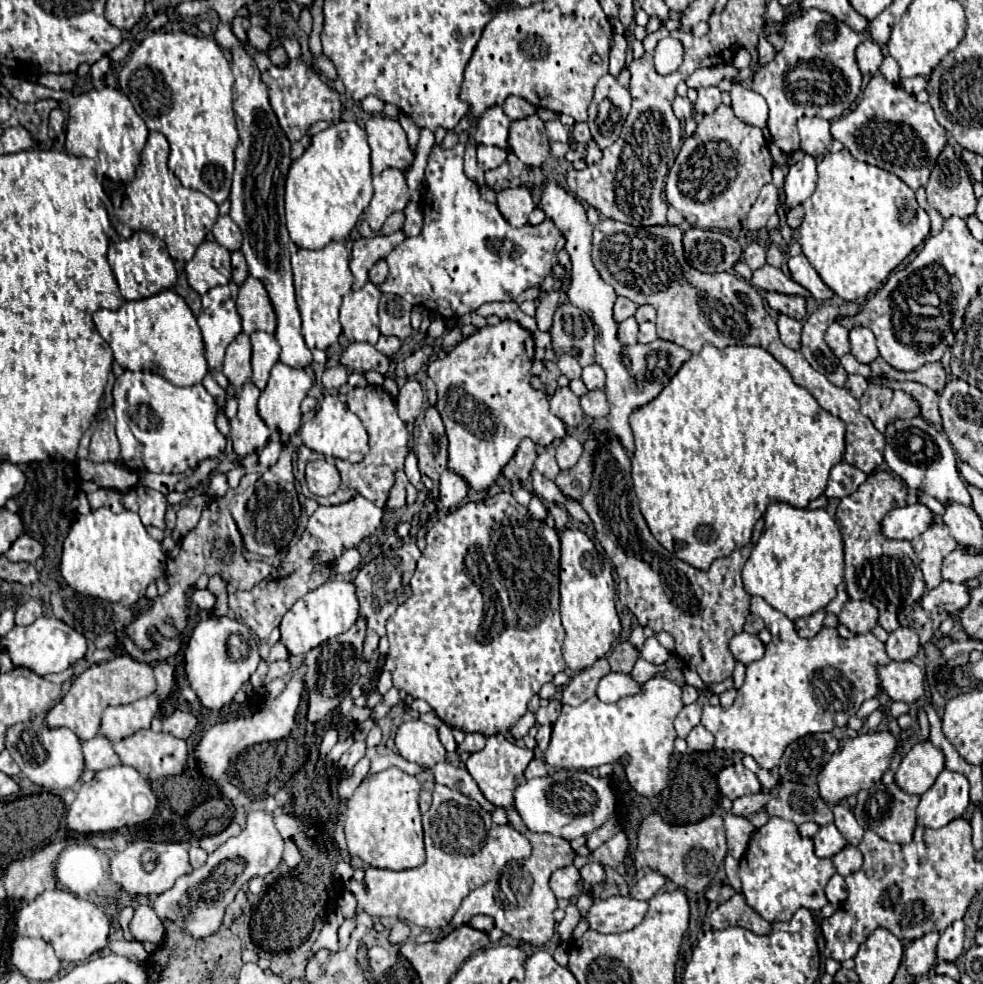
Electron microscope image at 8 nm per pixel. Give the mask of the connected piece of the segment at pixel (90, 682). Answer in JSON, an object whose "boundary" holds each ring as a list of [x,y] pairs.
{"boundary":[[[119,655],[109,661],[97,663],[89,667],[85,673],[81,673],[67,695],[47,713],[47,725],[49,727],[69,727],[81,741],[93,739],[99,733],[101,725],[101,713],[107,705],[127,705],[135,699],[147,697],[155,691],[155,675],[153,667],[149,663],[135,661],[133,657]]]}

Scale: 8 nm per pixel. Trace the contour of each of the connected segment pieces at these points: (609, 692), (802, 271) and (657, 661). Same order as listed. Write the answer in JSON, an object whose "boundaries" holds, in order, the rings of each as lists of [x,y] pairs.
{"boundaries":[[[[611,671],[609,675],[605,675],[601,681],[599,681],[599,689],[597,689],[597,697],[603,701],[603,703],[615,703],[623,697],[629,697],[629,695],[637,695],[641,691],[641,683],[635,681],[629,673],[615,673]]],[[[803,253],[797,257],[789,257],[787,267],[789,267],[791,279],[795,283],[799,283],[801,287],[805,287],[807,291],[811,291],[811,295],[817,301],[831,301],[833,299],[835,293],[821,281],[821,277],[817,275],[817,271],[811,267],[811,263],[807,261],[807,257]]],[[[649,637],[645,643],[643,643],[643,649],[641,649],[641,657],[653,665],[661,665],[667,661],[669,657],[669,651],[655,639],[655,637]]]]}

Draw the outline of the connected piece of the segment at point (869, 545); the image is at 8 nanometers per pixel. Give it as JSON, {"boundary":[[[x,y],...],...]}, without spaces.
{"boundary":[[[873,471],[859,489],[841,499],[835,521],[845,541],[845,585],[851,599],[865,599],[879,611],[903,609],[919,601],[927,587],[923,583],[921,569],[915,565],[915,553],[909,541],[889,539],[875,525],[875,519],[883,519],[891,509],[903,507],[907,499],[905,483],[887,473]]]}

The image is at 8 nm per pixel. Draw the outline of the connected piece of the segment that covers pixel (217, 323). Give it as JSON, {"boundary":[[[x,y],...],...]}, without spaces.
{"boundary":[[[229,281],[203,295],[203,309],[197,321],[205,341],[205,359],[213,371],[221,371],[227,345],[241,333],[241,319],[235,309],[237,293],[239,287]]]}

